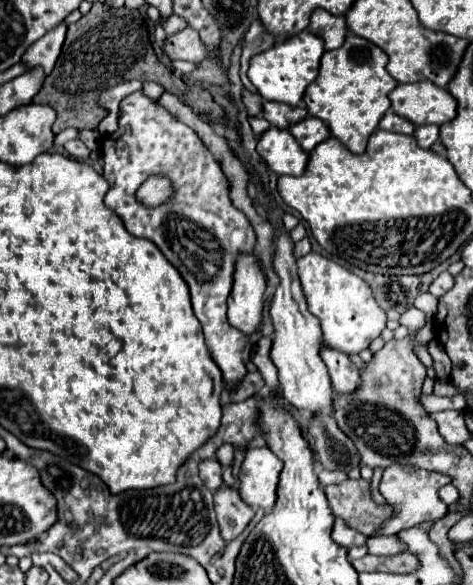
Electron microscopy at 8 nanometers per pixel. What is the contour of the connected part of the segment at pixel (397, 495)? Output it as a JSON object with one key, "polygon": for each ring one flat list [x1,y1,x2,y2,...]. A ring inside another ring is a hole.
{"polygon":[[391,465,391,467,387,467,383,471,379,491,385,497,385,501,397,509,397,515,383,525,381,535,395,535,401,529,417,527,421,523,435,523,437,519,445,517,447,505,439,499,437,491,450,482,451,478,442,473,425,471,425,469,419,469,413,465]]}

